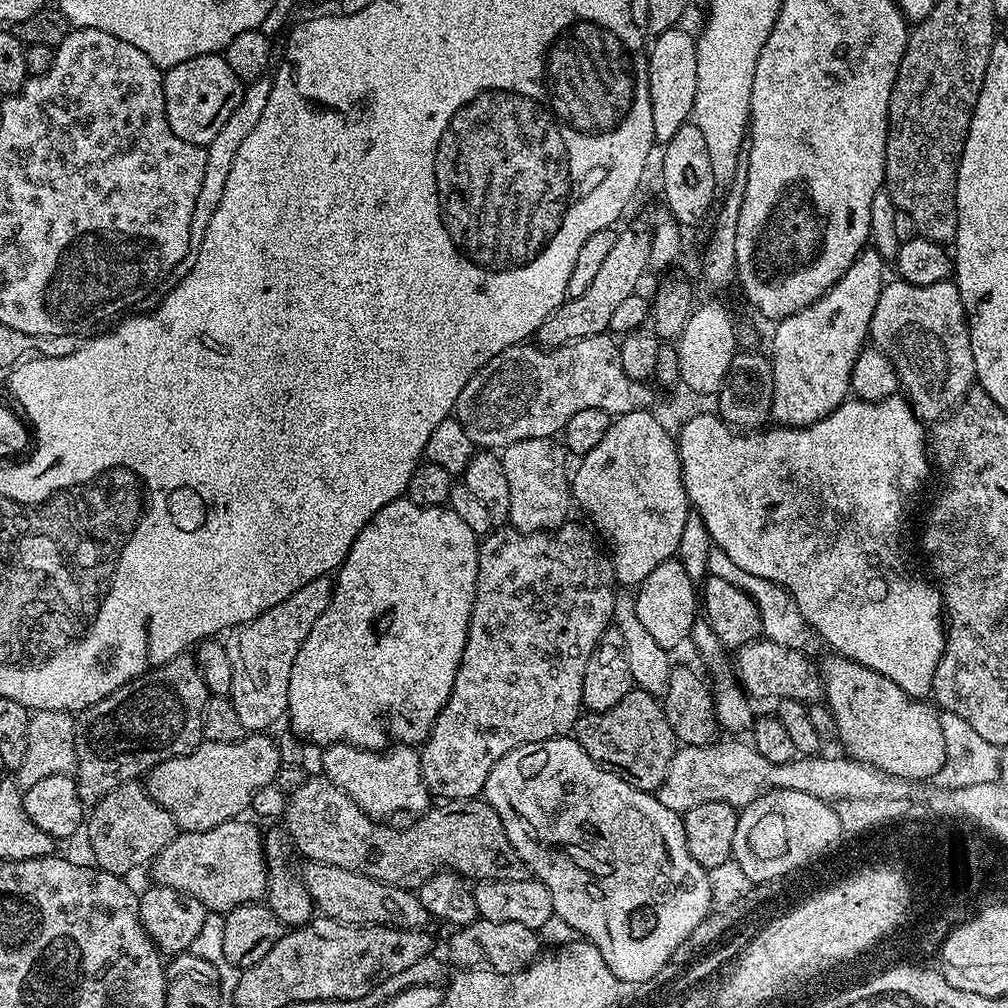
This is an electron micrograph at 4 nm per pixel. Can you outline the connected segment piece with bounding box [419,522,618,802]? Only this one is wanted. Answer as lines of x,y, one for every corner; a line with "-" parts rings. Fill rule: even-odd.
565,522
550,532
520,532
511,526
500,526
479,541
480,557
478,558
474,606
468,623
468,637
462,654
462,662
454,678
454,690
450,690
450,698
446,706
442,706
432,732
424,739
419,749
420,773
433,797
445,796
448,800
456,800
455,802
479,797
484,791
486,778
498,762
498,758
502,758
510,750
523,744
552,740
555,736
566,736
575,729
576,721
582,715
582,678
586,674
586,662
590,662
590,654
600,645
602,634
610,626
618,595
618,585
612,561
606,555
605,549
598,543
597,537
587,527
584,529
582,525
572,523

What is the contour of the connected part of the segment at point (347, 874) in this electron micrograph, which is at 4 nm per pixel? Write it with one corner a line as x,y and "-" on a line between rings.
317,860
307,861
299,869
300,881
306,886
313,905
323,915
339,924
385,924
387,928
427,929
430,917
415,891
378,882
357,872
342,870
342,866
330,866

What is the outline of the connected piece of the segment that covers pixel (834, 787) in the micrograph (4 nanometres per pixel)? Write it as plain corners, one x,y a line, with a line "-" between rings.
740,738
724,739
706,746
677,747
670,770
666,770
666,778
658,790
662,806
683,814
694,806
702,806
702,802
726,802
742,810
773,788
802,790
829,802
844,798
874,798
872,782
828,776
828,764
822,764
822,754
800,756
790,762
775,764
770,758
762,758
751,743
744,741
743,744

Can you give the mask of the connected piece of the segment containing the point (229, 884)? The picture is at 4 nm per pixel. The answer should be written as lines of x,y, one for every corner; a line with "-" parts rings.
244,818
227,820
218,826
214,826
210,830
202,830
201,832
186,832
181,831
173,840
157,854
155,860
151,861
150,869
152,868
152,880
162,886
170,886
170,890
182,890
186,894
190,894
194,898
198,898
198,902
202,902
202,906
208,909
212,914
223,914
229,912
231,908
237,908
240,904
254,904
265,899
268,890
268,862
264,858
264,842
262,839
261,829
256,829
254,825
247,824

